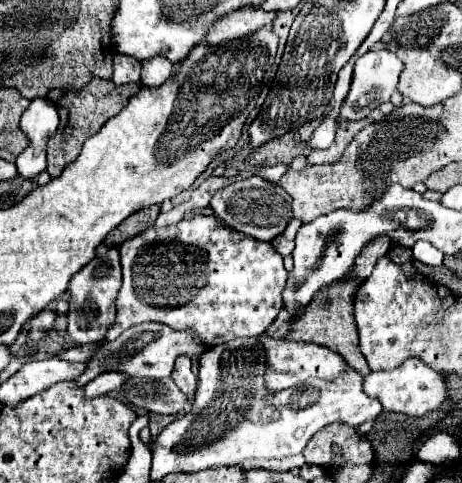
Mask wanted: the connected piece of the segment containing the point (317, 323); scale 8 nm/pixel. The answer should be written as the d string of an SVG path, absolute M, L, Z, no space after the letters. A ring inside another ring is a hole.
M347 275L345 279L331 283L329 291L327 291L329 301L311 301L301 315L293 317L291 331L285 337L289 341L305 341L305 343L315 343L315 345L327 347L327 349L339 353L347 361L347 365L351 365L355 371L359 371L361 375L369 375L371 369L359 349L357 325L353 319L353 295L355 295L357 287L359 287L359 283L353 283L353 275Z

